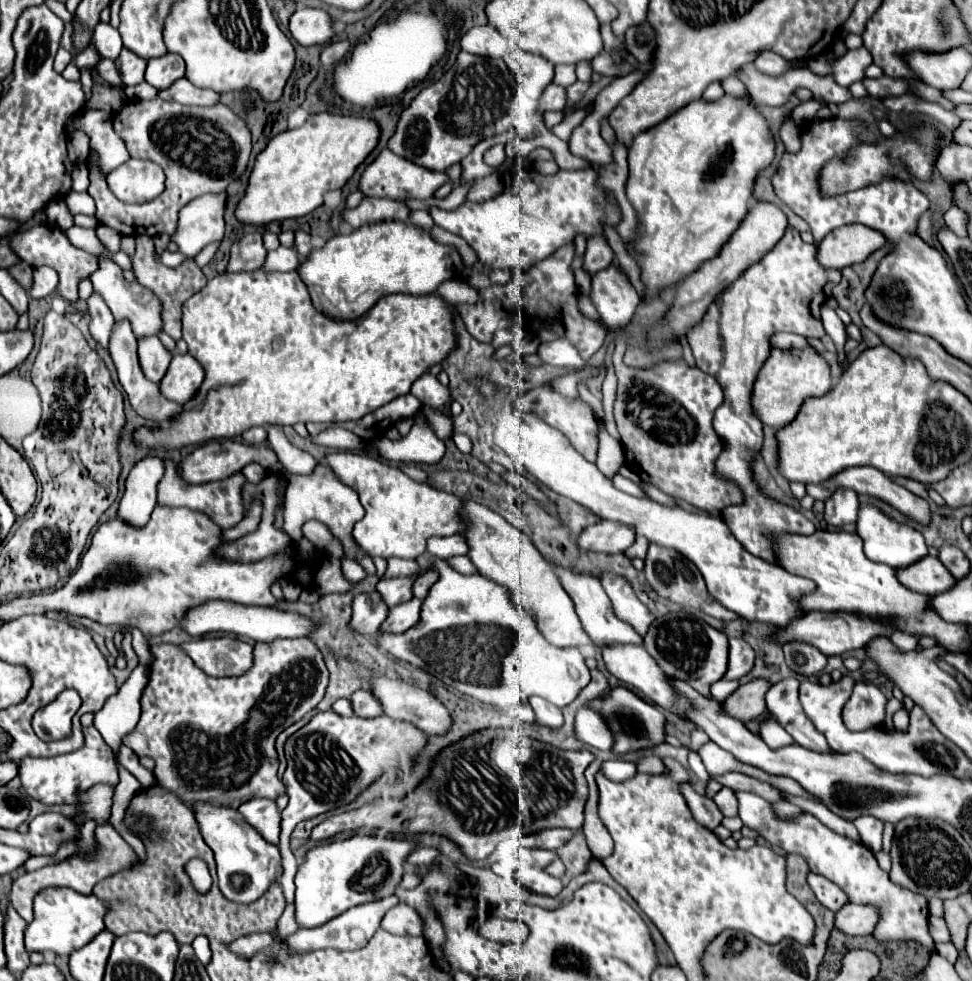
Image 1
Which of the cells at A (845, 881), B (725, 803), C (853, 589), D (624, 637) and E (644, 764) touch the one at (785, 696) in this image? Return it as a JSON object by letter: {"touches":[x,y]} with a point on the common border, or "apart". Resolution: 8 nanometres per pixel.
{"A":"apart","B":"apart","C":"apart","D":"apart","E":"apart"}

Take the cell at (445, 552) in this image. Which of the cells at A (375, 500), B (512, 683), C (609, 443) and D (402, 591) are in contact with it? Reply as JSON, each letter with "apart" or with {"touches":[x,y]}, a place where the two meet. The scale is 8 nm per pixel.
{"A":{"touches":[440,536]},"B":{"touches":[439,557]},"C":"apart","D":"apart"}

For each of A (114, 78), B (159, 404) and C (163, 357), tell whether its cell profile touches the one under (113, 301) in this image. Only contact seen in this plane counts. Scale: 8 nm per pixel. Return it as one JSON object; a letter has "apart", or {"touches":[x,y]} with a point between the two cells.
{"A":"apart","B":{"touches":[130,329]},"C":{"touches":[148,337]}}

